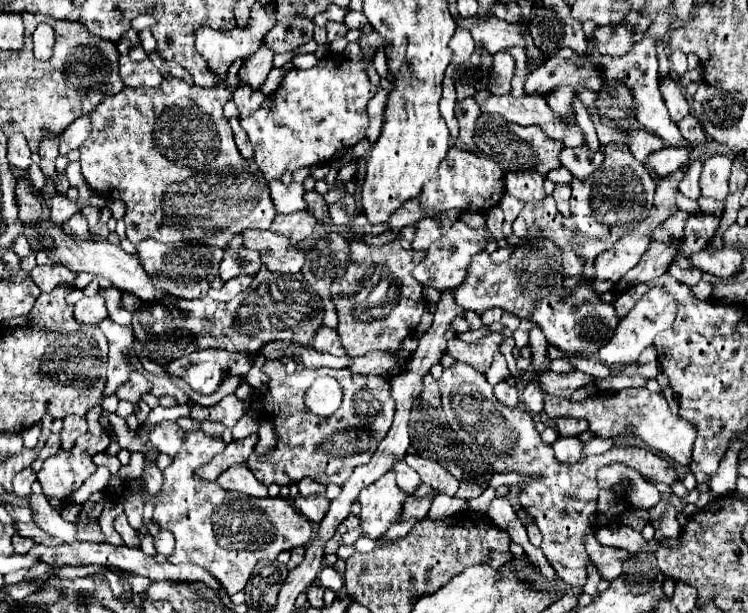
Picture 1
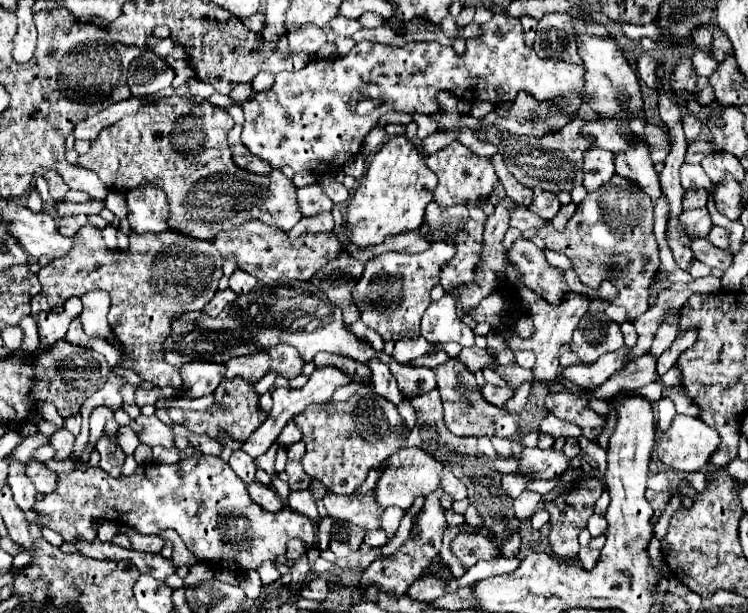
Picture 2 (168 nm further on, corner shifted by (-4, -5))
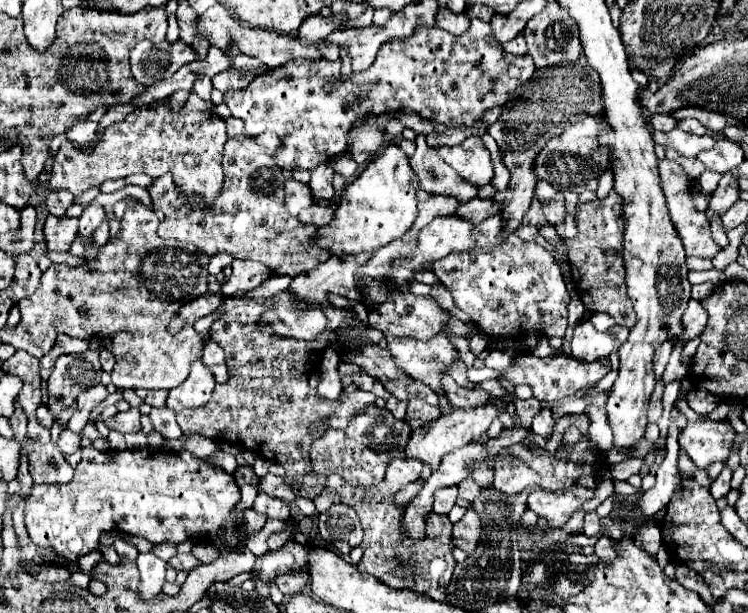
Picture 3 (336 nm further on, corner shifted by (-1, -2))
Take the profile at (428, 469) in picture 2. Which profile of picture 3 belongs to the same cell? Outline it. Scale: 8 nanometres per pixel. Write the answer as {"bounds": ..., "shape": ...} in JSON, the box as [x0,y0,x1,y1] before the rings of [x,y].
{"bounds":[405,403,497,469],"shape":[[[491,403],[477,409],[453,409],[451,413],[445,413],[439,419],[435,419],[433,423],[421,429],[415,429],[409,437],[409,445],[405,447],[405,455],[407,459],[419,459],[423,465],[437,469],[437,465],[441,465],[441,459],[447,453],[451,453],[457,447],[467,445],[469,441],[477,441],[479,437],[483,437],[495,417],[497,417],[497,409]]]}

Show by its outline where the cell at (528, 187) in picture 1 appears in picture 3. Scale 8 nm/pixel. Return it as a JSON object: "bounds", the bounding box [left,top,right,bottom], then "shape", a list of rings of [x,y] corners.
{"bounds":[543,193,565,225],"shape":[[[557,193],[551,201],[543,203],[543,213],[545,213],[547,221],[553,223],[553,225],[559,223],[559,221],[563,221],[563,217],[565,217],[565,201],[563,201],[563,195]]]}

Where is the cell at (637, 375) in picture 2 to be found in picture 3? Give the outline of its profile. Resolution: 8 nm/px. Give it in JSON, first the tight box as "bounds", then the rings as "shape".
{"bounds":[653,341,673,379],"shape":[[[665,341],[665,343],[661,343],[661,345],[657,347],[657,351],[655,351],[655,357],[653,357],[655,379],[659,379],[659,377],[661,377],[661,373],[663,373],[663,369],[665,369],[665,365],[667,365],[667,361],[669,361],[669,355],[671,355],[671,351],[673,351],[673,345],[671,345],[669,341]]]}

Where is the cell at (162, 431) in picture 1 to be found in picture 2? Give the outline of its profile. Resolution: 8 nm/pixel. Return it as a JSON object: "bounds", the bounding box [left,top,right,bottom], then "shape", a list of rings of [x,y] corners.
{"bounds":[130,414,174,448],"shape":[[[140,414],[138,418],[130,420],[130,428],[138,434],[140,442],[146,446],[166,446],[166,448],[174,446],[172,430],[156,416]]]}

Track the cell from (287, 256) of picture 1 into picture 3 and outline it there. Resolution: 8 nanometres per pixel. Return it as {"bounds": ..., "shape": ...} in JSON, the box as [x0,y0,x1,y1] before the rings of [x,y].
{"bounds":[147,117,329,277],"shape":[[[229,117],[229,137],[225,143],[223,153],[223,171],[225,171],[225,183],[223,193],[217,197],[213,205],[205,205],[199,197],[195,199],[183,199],[181,193],[177,193],[177,187],[173,185],[171,175],[161,175],[153,179],[153,183],[147,187],[153,211],[159,217],[159,237],[163,239],[177,239],[187,241],[199,247],[207,255],[215,253],[231,253],[235,259],[251,259],[259,261],[273,269],[273,275],[287,275],[297,277],[301,273],[307,273],[315,269],[317,265],[325,263],[329,259],[329,253],[321,249],[321,245],[313,245],[313,237],[317,235],[315,225],[303,225],[299,219],[291,217],[283,207],[283,171],[273,163],[273,151],[281,145],[281,139],[275,133],[263,133],[259,137],[245,137],[241,133],[241,119]]]}

